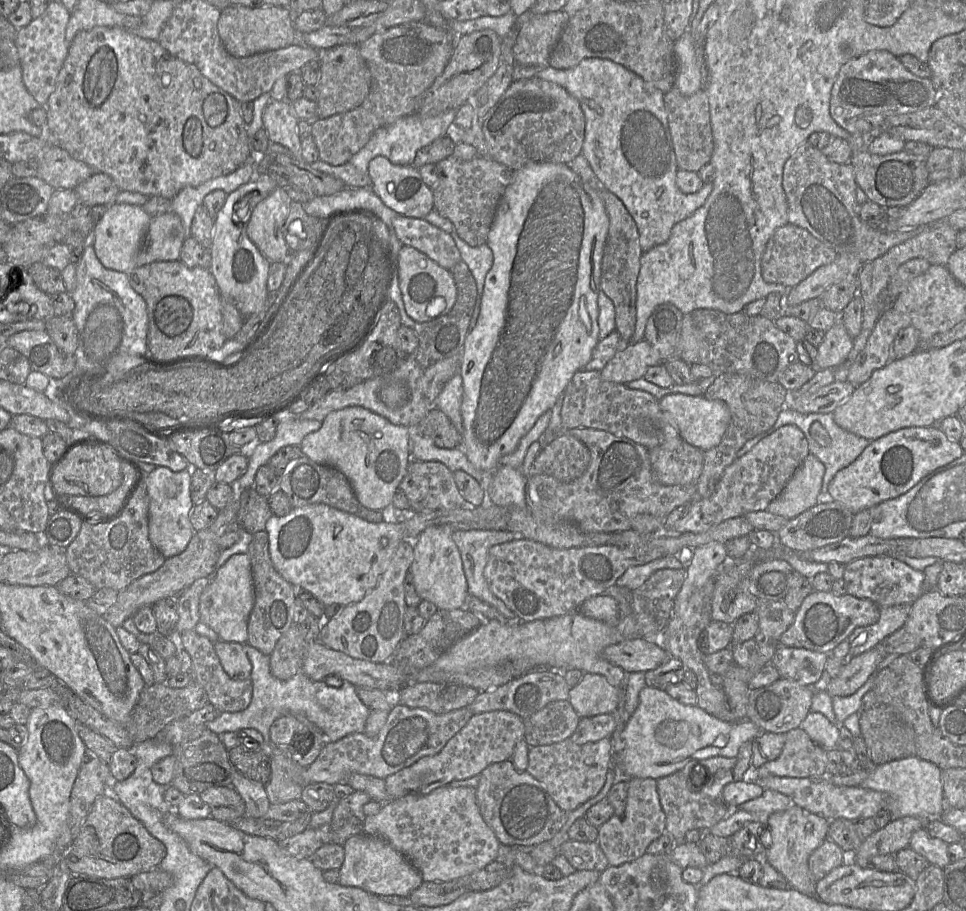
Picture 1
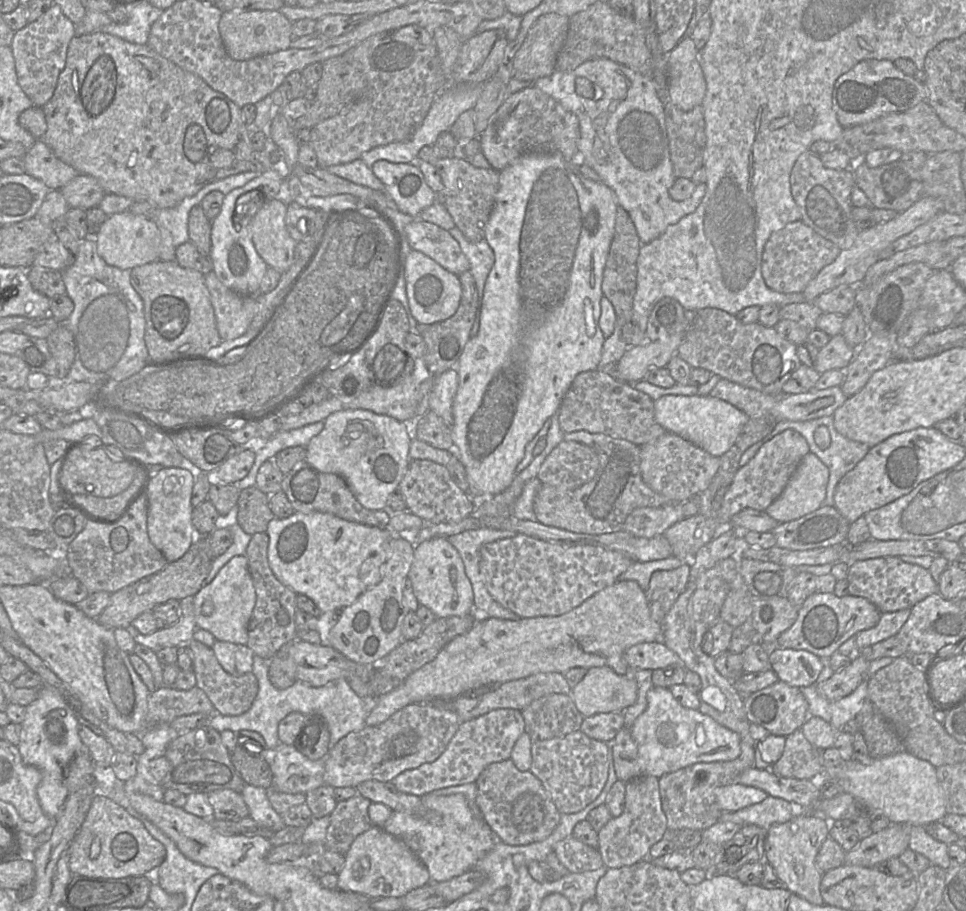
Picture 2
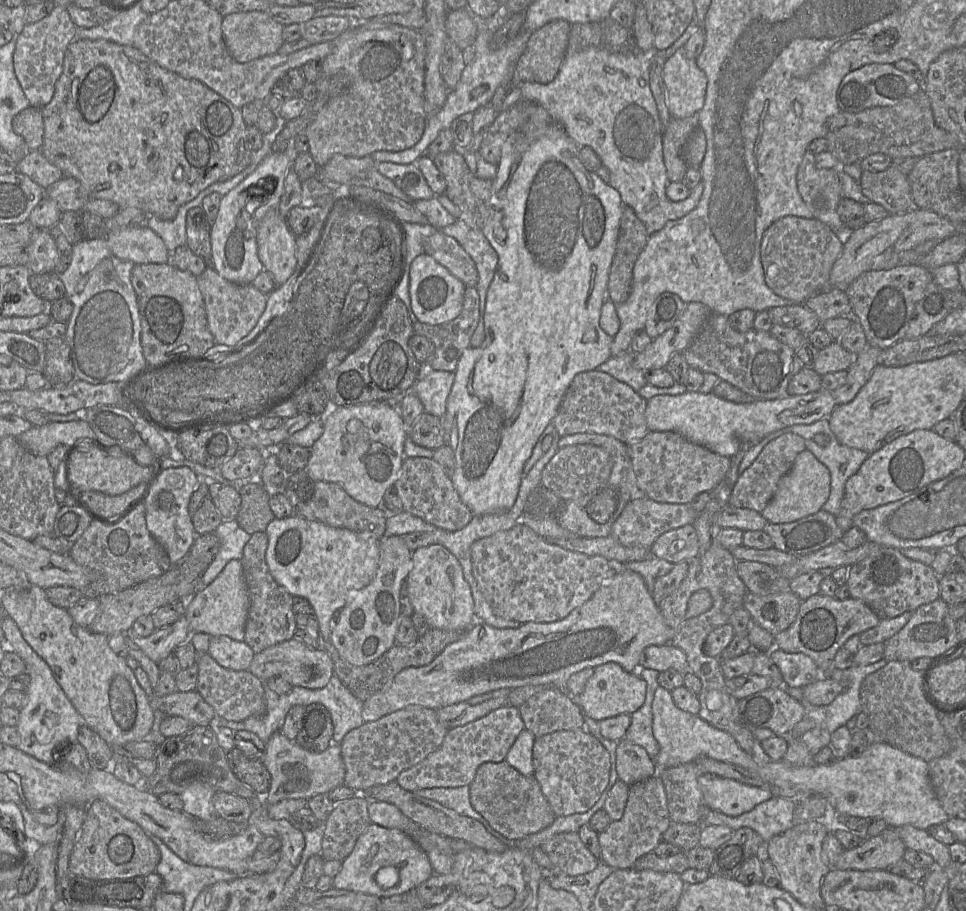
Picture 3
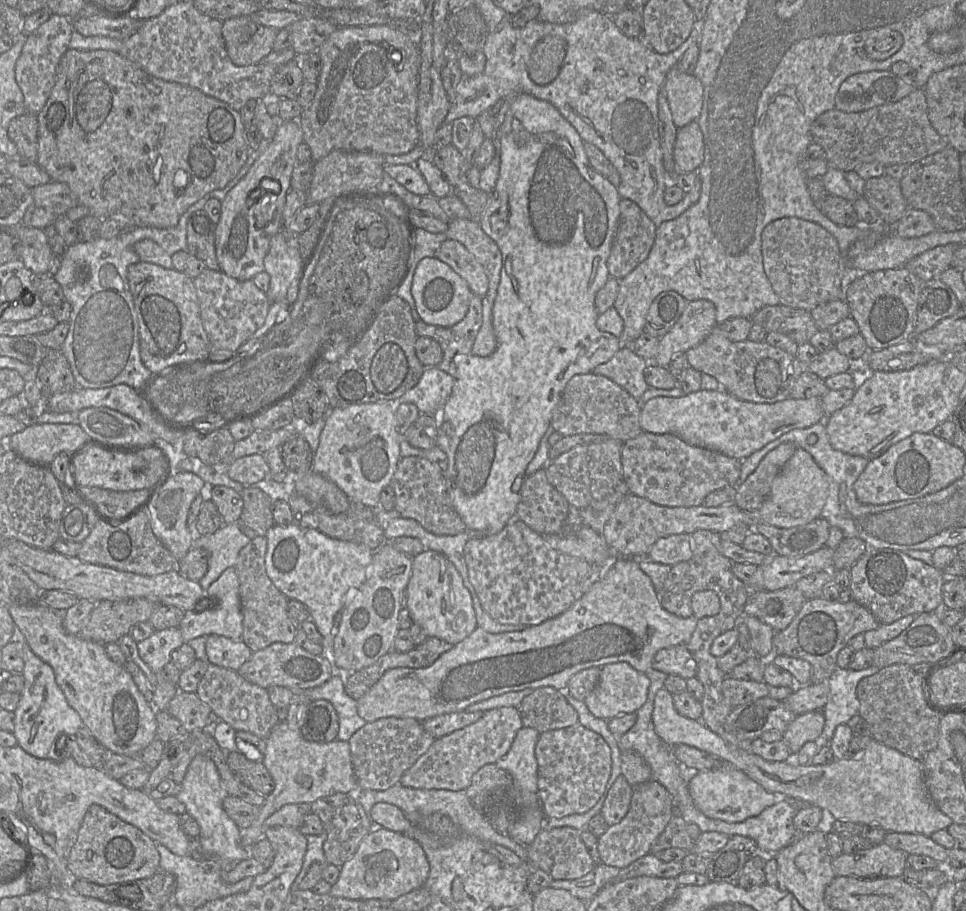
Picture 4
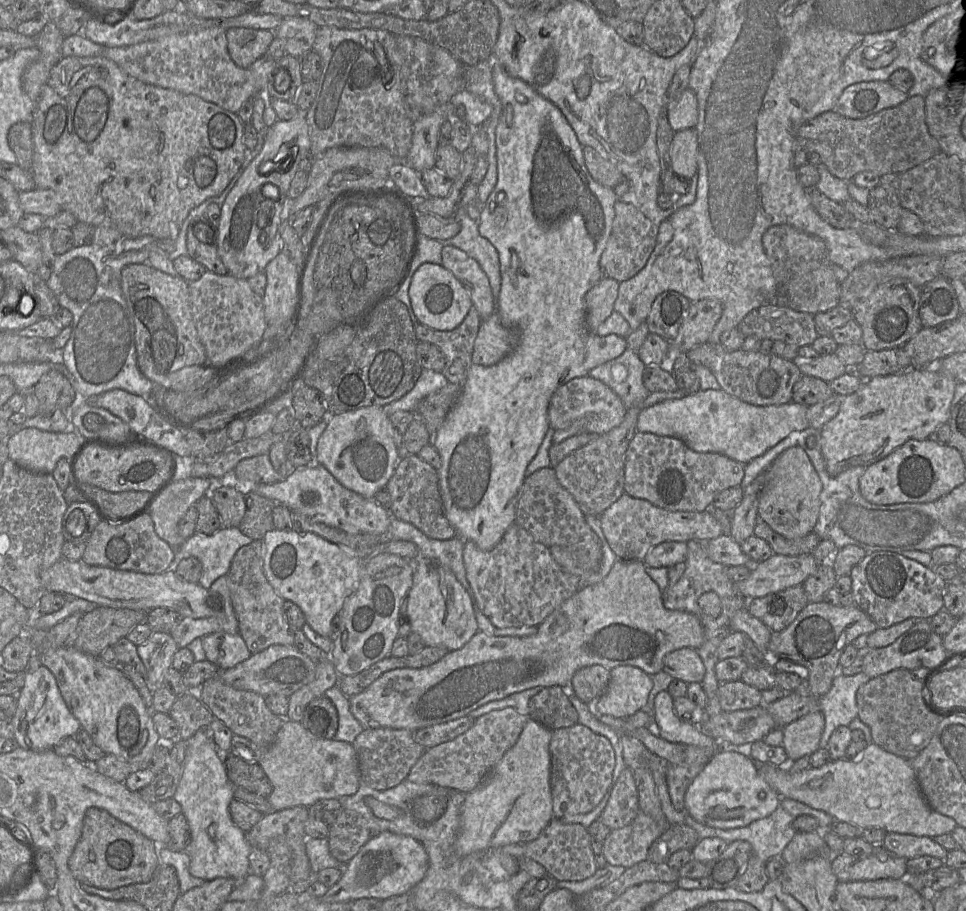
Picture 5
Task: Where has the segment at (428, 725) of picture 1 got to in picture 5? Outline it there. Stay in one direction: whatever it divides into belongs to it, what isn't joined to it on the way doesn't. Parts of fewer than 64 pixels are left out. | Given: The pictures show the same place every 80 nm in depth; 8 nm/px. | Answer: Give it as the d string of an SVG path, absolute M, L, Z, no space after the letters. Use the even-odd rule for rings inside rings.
M364 729L352 743L358 757L361 782L375 790L383 791L397 786L406 779L411 768L426 750L407 729Z

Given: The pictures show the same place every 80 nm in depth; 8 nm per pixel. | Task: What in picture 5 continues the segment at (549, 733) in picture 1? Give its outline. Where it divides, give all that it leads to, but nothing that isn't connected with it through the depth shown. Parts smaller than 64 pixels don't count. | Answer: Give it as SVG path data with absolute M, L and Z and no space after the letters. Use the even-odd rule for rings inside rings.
M550 686L530 697L525 718L554 731L575 725L578 715L569 702L569 692L559 686Z

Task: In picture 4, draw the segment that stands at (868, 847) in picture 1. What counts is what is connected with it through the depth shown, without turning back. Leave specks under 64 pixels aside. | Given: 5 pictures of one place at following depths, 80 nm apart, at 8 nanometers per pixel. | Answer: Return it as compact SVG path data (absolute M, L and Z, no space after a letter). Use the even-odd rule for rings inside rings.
M882 842L856 854L842 852L831 862L836 876L902 877L907 856L904 851Z

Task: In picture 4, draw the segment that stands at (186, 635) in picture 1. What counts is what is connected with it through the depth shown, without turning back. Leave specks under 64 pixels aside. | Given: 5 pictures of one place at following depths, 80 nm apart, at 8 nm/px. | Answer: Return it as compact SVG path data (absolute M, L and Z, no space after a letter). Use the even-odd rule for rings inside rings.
M209 663L196 694L213 710L220 721L229 724L235 731L249 732L266 739L280 721L278 709L271 703L267 689L245 680L237 671L225 667Z

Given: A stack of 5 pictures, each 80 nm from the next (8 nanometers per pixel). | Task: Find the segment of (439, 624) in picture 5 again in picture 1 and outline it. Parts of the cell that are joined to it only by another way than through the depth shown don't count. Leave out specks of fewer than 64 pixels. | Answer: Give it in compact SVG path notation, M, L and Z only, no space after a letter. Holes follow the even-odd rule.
M432 525L414 541L414 558L410 572L416 592L422 600L432 602L440 610L464 608L468 597L462 560L452 538L453 532L454 529L450 525Z

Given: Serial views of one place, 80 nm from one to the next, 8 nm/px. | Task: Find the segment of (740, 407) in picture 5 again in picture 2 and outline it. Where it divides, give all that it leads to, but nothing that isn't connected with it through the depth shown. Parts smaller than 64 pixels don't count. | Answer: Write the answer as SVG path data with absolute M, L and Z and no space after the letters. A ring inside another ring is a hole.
M840 386L806 393L781 395L771 410L776 421L806 421L824 416L832 416L847 397ZM664 395L654 401L655 420L667 432L676 434L712 456L720 457L734 444L748 416L732 404L710 395Z

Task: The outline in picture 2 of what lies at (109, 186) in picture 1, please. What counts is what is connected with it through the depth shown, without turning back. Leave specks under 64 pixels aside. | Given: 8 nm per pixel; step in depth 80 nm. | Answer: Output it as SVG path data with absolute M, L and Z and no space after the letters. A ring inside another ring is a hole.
M78 174L60 191L70 208L84 210L98 206L106 194L96 178L85 174Z

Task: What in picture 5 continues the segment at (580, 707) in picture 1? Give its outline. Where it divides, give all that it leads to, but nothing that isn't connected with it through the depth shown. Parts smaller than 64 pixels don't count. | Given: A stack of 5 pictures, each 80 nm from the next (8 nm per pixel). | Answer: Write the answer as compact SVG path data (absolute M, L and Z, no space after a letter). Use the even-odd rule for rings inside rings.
M616 666L610 669L604 693L588 705L591 705L595 715L627 718L645 706L652 686L651 676L640 668Z

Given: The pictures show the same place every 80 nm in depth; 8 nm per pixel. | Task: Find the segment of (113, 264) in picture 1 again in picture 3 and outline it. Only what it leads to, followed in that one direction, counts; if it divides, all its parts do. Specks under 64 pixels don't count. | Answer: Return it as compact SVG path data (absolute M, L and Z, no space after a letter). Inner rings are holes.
M145 224L111 230L106 240L112 253L134 264L167 263L170 251L162 238Z

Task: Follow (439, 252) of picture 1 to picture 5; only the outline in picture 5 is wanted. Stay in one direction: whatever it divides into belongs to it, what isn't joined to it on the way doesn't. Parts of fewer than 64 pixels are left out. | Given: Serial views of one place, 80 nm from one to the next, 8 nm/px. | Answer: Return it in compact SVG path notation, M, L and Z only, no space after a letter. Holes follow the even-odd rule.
M452 245L442 248L441 257L442 265L450 270L468 291L482 321L497 311L497 301L489 278L474 258Z

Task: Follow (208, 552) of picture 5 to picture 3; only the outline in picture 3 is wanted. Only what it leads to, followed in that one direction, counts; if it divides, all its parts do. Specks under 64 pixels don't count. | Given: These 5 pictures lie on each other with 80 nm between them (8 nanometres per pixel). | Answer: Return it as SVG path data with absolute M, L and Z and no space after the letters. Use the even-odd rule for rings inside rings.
M223 520L214 533L220 540L220 549L202 573L197 591L210 584L230 560L241 560L244 546L251 537L238 525L236 520Z

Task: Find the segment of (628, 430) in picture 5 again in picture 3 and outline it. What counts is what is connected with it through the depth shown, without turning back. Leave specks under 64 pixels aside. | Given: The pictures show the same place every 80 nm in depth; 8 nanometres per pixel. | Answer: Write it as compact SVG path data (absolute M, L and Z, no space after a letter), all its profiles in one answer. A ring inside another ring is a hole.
M576 444L559 448L541 474L541 486L551 490L562 501L578 499L604 483L612 469L609 453L599 446Z

